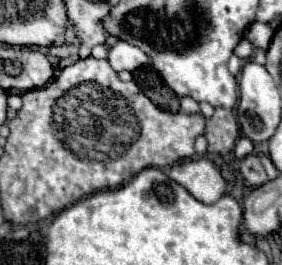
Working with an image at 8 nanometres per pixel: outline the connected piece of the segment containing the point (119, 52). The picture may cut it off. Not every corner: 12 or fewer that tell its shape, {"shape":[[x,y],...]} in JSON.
{"shape":[[113,41],[107,59],[115,71],[135,71],[149,55],[125,41]]}

